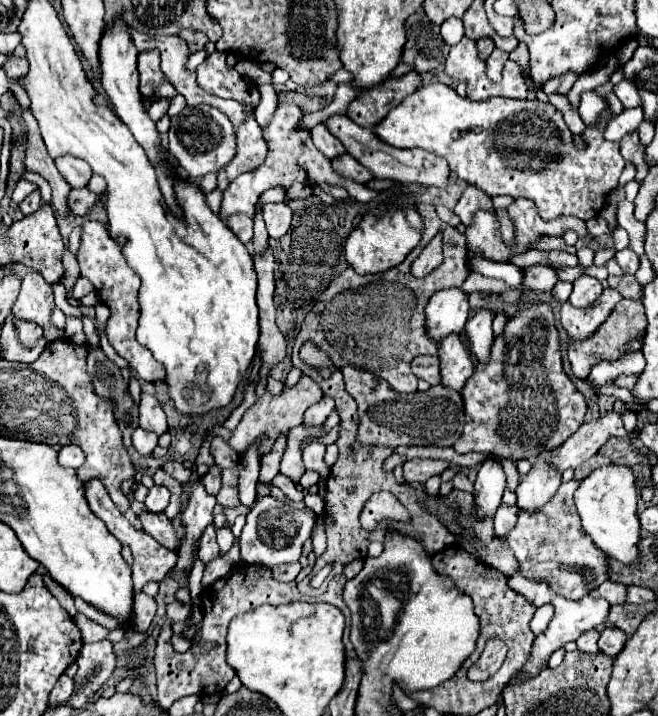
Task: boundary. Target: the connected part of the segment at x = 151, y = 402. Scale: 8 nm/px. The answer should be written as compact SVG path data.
M146 392L140 394L140 426L146 430L152 430L156 434L168 432L166 414L164 414L160 402L156 400L156 396L146 394Z

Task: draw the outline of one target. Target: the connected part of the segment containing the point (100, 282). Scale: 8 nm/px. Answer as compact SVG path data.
M96 220L84 222L82 244L80 244L76 258L80 264L80 276L88 278L94 284L96 294L110 308L110 320L106 326L106 334L108 334L112 348L130 362L130 366L136 370L138 378L142 378L146 382L164 380L166 372L162 370L162 366L154 360L154 356L148 352L148 348L144 348L136 340L136 328L138 328L138 318L140 318L140 304L138 304L140 276L126 264L122 248L112 240L108 228L102 222L96 222Z

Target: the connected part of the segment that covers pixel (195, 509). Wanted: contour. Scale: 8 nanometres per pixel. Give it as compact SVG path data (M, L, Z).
M196 480L192 484L192 492L188 494L188 504L180 514L186 532L184 532L182 540L180 540L182 544L178 548L178 564L176 564L176 568L180 572L184 572L186 576L192 570L194 550L196 550L198 538L202 536L204 528L214 520L214 516L212 516L214 504L216 504L216 498L206 492L202 480Z

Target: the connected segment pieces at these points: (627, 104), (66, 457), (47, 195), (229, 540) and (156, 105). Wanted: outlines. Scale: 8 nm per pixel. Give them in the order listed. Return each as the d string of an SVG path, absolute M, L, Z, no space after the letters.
M622 80L620 84L614 86L614 94L620 98L620 102L624 104L624 108L634 108L640 106L640 96L638 90L634 86L632 80Z
M62 446L58 452L58 462L66 468L78 468L82 466L82 460L84 460L84 454L80 452L78 446Z
M27 170L22 175L22 178L27 181L35 183L39 187L42 200L45 202L51 203L51 188L49 186L48 182L46 180L44 180L44 178L42 178L38 174L28 172Z
M218 530L216 534L218 534L218 546L220 546L220 554L218 554L218 558L220 558L220 556L224 556L224 554L232 548L232 544L234 544L234 536L232 536L230 530Z
M162 98L162 100L154 100L152 106L150 106L150 110L148 110L150 118L152 118L154 122L158 122L158 120L166 114L168 106L170 106L170 100L166 100L166 98Z

